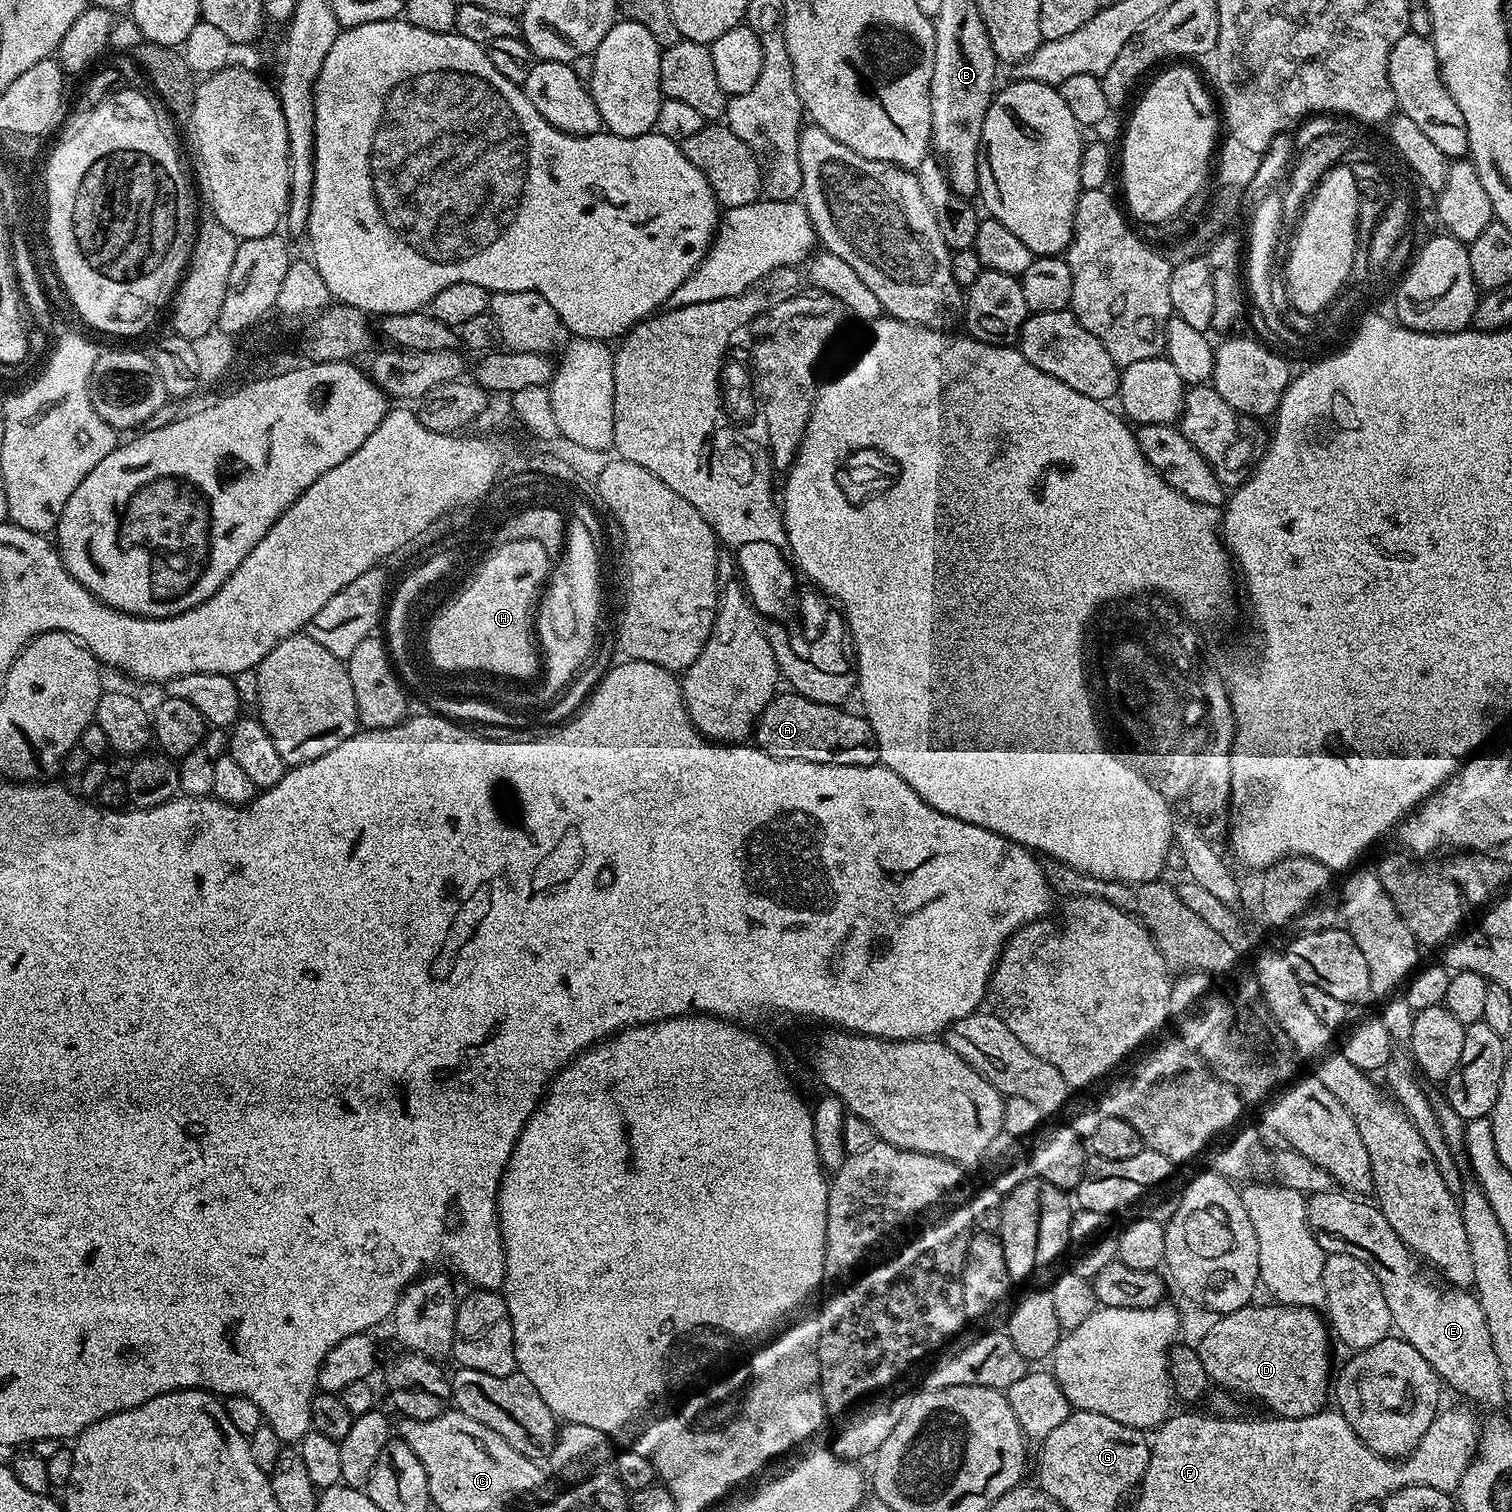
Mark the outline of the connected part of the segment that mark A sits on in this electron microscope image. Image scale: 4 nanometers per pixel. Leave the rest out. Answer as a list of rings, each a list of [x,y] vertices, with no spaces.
[[[791,690],[781,691],[762,710],[754,729],[754,744],[775,760],[805,760],[823,764],[870,766],[880,759],[874,730],[863,715],[843,712],[834,704],[819,704]]]

